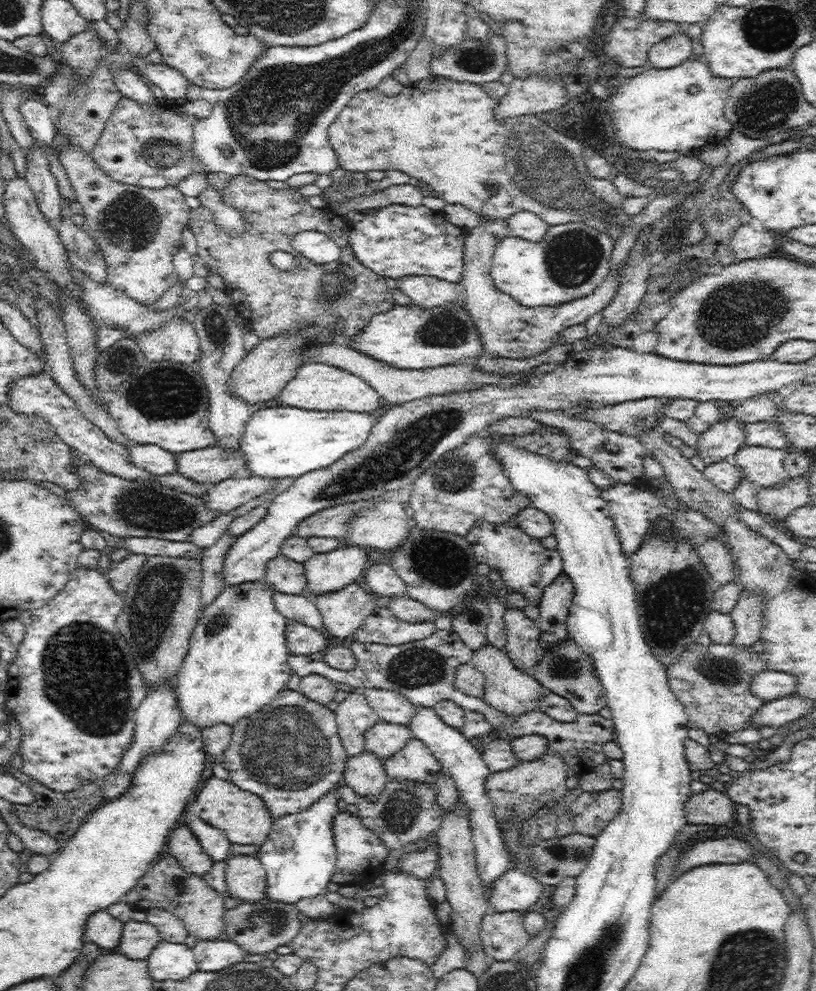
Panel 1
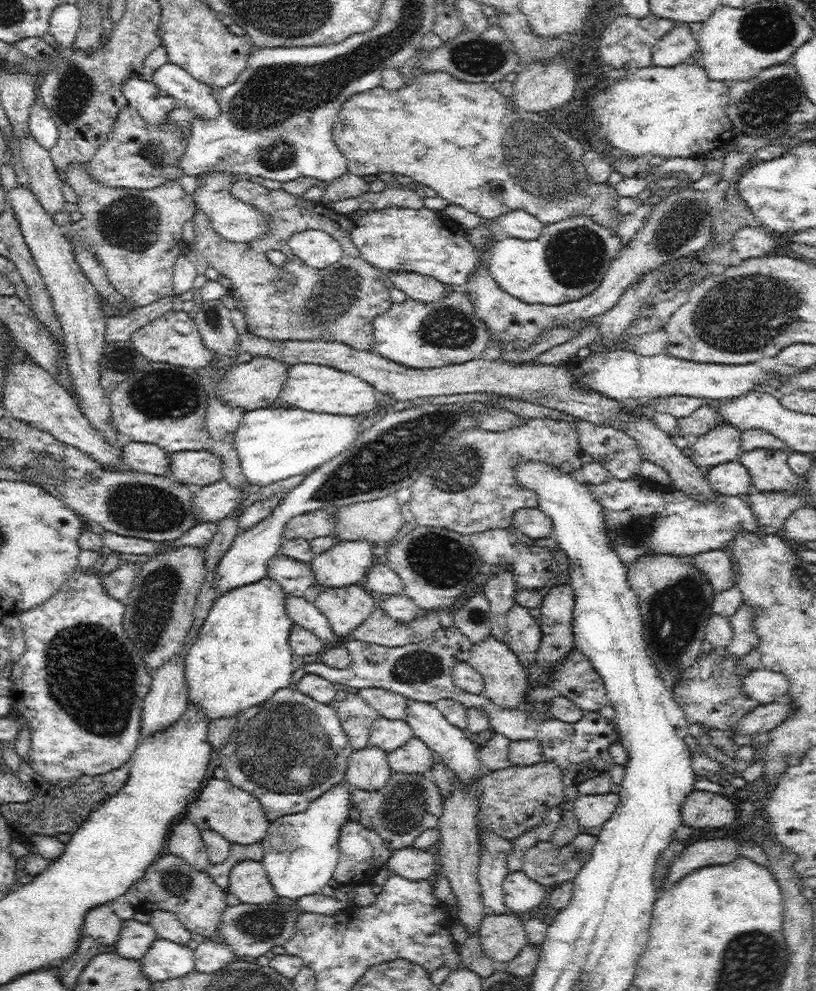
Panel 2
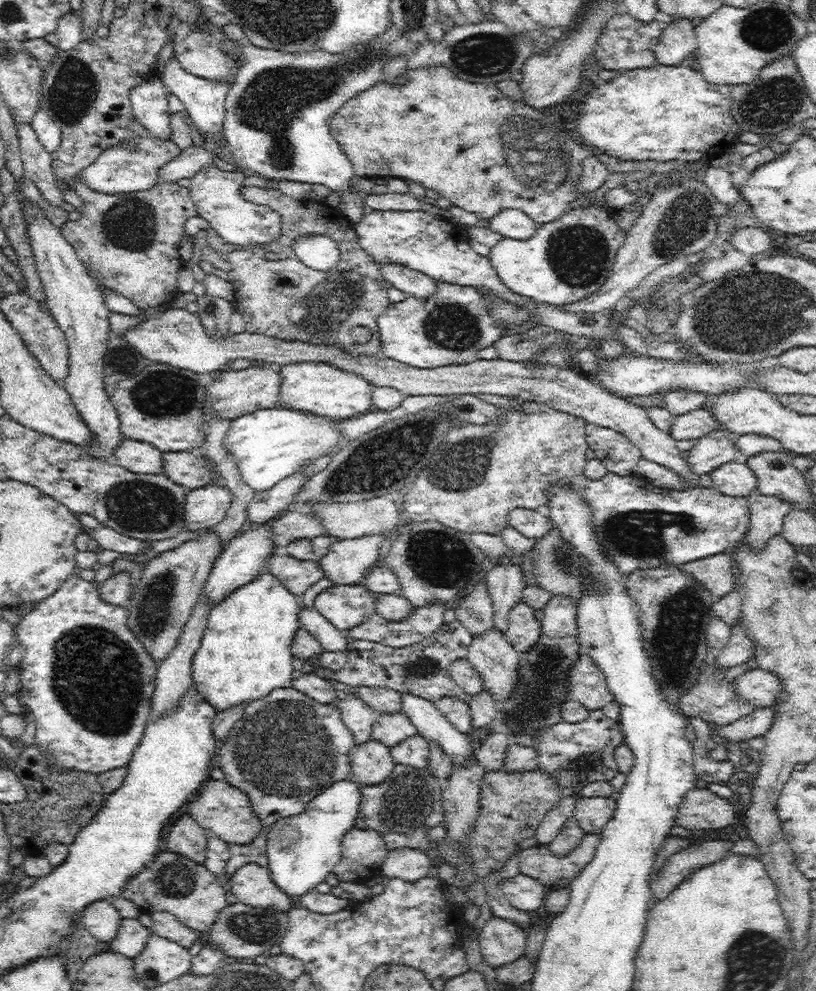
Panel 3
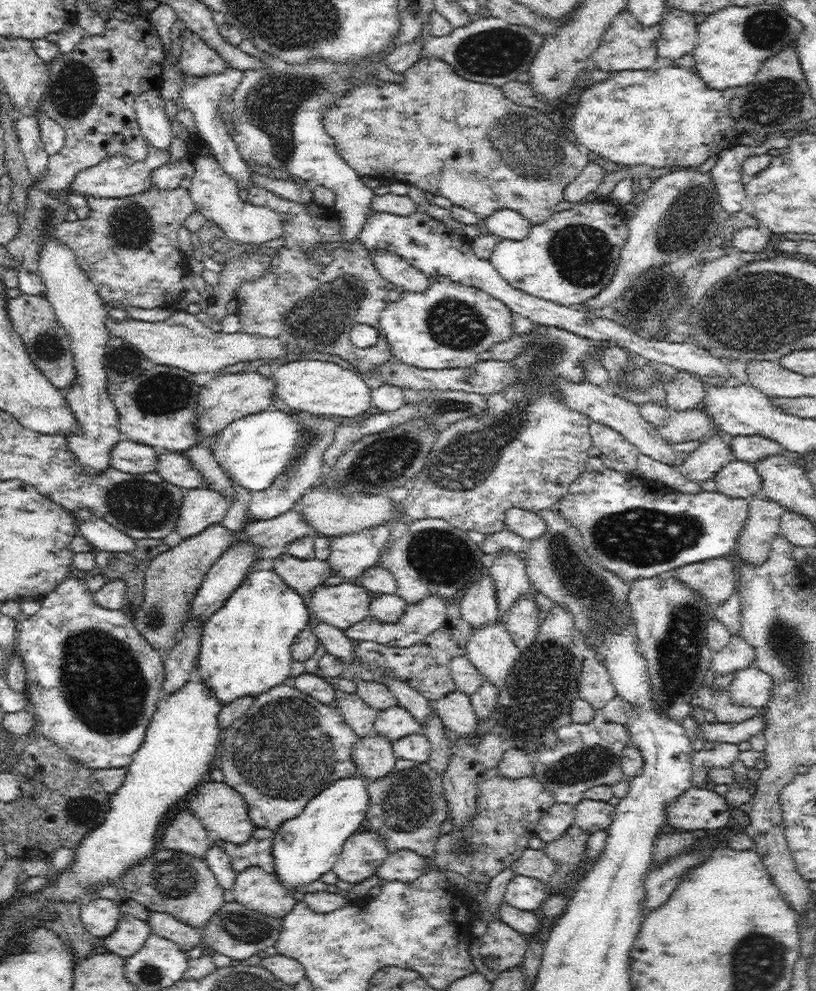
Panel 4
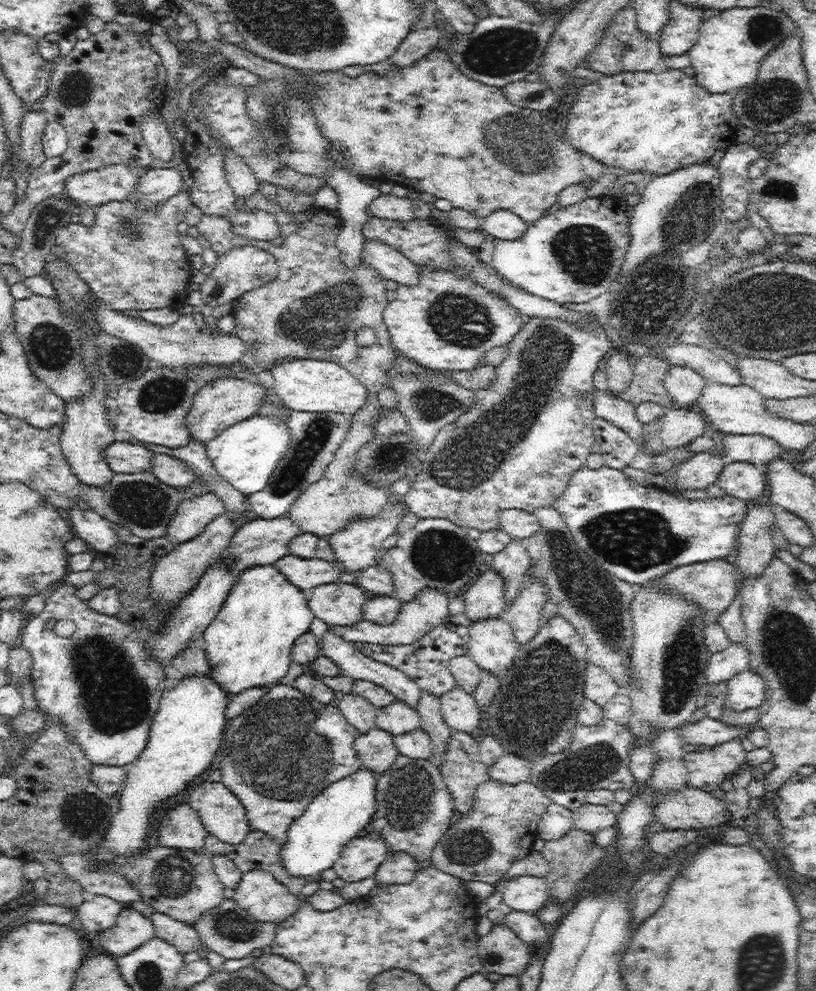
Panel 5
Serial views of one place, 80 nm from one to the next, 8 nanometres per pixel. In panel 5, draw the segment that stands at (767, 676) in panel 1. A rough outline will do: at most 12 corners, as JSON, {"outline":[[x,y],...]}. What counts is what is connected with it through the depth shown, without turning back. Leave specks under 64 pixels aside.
{"outline":[[746,669],[727,680],[723,707],[759,709],[767,684]]}

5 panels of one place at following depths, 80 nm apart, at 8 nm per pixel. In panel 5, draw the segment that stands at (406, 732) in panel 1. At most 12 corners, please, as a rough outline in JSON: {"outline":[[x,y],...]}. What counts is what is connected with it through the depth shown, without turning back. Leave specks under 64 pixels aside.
{"outline":[[396,700],[381,708],[375,727],[393,736],[420,728],[419,713]]}

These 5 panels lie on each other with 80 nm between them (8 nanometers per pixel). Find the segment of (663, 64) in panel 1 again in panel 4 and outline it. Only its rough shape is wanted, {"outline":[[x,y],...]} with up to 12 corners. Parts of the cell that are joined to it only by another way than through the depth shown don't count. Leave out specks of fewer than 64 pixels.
{"outline":[[672,9],[661,25],[657,55],[672,61],[698,44],[694,14]]}

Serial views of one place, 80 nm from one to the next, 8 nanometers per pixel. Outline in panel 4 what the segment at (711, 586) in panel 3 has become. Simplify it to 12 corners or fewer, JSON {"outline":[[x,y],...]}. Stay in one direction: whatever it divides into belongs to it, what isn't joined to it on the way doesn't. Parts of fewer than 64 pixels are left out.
{"outline":[[734,557],[678,567],[672,575],[713,608],[737,590]]}

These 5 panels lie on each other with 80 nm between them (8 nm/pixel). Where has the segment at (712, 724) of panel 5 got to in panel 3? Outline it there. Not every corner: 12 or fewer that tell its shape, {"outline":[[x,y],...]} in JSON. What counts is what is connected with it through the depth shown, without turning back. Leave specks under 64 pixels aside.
{"outline":[[774,706],[755,709],[717,734],[728,743],[762,737],[776,719]]}

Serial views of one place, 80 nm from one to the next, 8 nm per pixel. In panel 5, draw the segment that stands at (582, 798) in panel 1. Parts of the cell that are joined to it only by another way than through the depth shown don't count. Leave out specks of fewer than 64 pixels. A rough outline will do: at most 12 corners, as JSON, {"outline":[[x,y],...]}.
{"outline":[[585,802],[573,811],[574,826],[588,833],[614,827],[617,815]]}

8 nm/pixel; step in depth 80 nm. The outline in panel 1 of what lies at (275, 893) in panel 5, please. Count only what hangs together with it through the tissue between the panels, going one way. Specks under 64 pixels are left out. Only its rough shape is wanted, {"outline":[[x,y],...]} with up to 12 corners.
{"outline":[[228,855],[227,894],[266,897],[266,871],[252,855]]}

